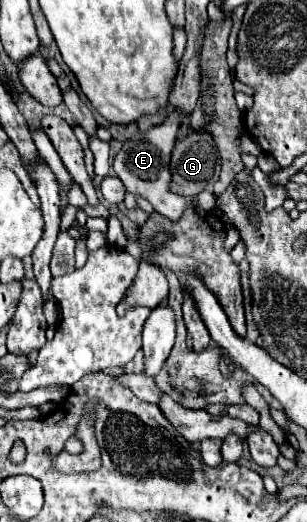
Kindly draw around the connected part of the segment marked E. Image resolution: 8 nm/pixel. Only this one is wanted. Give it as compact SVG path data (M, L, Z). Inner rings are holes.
M180 111L176 113L176 117L170 115L162 125L150 129L148 133L136 131L128 141L124 141L122 151L114 159L114 171L122 179L124 187L130 193L142 195L144 199L148 199L152 203L152 207L170 221L178 221L188 209L186 197L172 195L168 191L168 185L170 185L170 167L168 167L170 165L170 151L172 151L174 139L178 137L178 127L180 127Z

